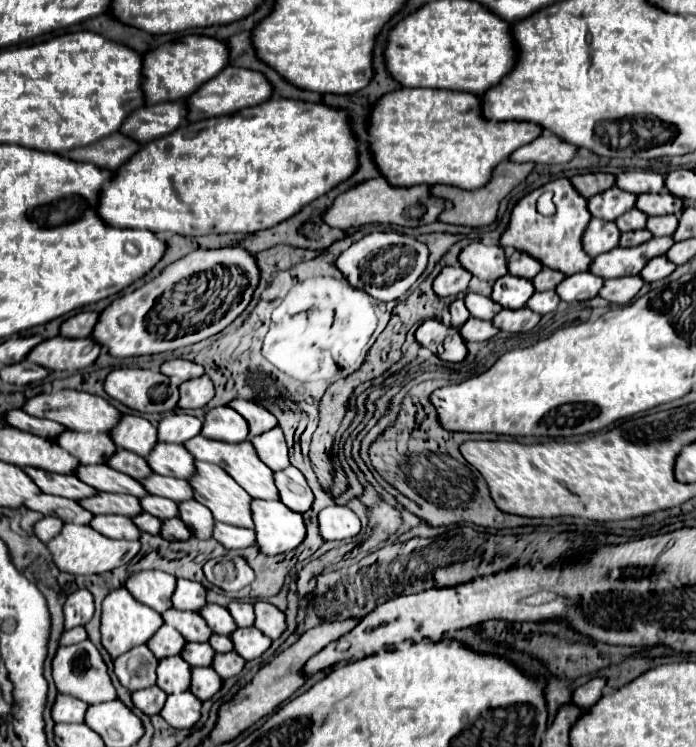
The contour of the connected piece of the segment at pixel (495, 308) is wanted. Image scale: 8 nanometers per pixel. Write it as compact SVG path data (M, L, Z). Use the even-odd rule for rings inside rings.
M467 294L465 296L465 306L469 308L471 316L475 318L481 318L481 320L493 320L493 316L497 312L501 312L501 304L493 302L491 298L487 296L479 296L479 294Z

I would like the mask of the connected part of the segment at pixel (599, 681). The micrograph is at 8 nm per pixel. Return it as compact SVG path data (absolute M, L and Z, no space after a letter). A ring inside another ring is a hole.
M595 676L593 680L589 680L587 684L583 684L575 690L573 702L581 708L591 708L601 698L601 692L603 692L605 684L607 684L605 676Z

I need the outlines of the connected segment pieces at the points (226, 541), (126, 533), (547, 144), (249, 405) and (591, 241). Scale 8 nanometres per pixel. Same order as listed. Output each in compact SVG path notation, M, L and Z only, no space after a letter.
M217 522L215 530L213 530L213 538L219 544L223 544L227 550L239 550L239 548L249 548L255 544L255 530Z
M117 514L95 516L91 520L91 528L115 540L139 540L141 538L141 530L133 524L133 520L125 516L117 516Z
M543 132L531 144L515 150L511 160L515 162L535 162L535 164L565 164L575 158L577 146L565 142L553 132Z
M237 400L237 402L229 404L229 406L233 406L233 408L247 420L247 424L249 424L249 434L251 434L251 436L259 436L259 434L269 432L271 428L277 426L275 416L273 416L271 412L267 412L263 406L255 404L255 402Z
M593 218L589 222L589 228L585 230L585 238L583 238L583 248L589 252L591 258L609 252L611 248L619 246L619 228L615 222L607 222L607 220L597 220Z

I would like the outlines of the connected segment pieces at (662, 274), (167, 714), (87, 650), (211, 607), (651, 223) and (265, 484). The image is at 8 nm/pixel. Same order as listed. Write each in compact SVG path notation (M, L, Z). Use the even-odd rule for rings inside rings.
M657 256L653 258L643 270L641 270L641 278L645 282L657 282L657 280L663 280L667 278L677 266L667 258L667 256Z
M191 692L171 694L165 702L165 708L161 710L161 716L173 728L193 728L201 720L201 700L197 700L197 696L193 696Z
M91 640L73 644L73 646L61 646L57 650L57 656L53 658L53 680L61 694L69 694L75 698L81 698L87 704L101 704L117 700L115 686L111 682L111 676L107 672L107 664L103 662L101 652L95 648Z
M207 604L199 614L207 620L209 628L213 628L215 634L231 636L237 630L237 624L235 624L233 616L227 612L227 608L221 608L217 604Z
M649 216L647 230L653 232L653 236L673 236L677 230L677 216Z
M195 436L185 446L195 456L195 460L219 464L241 488L245 488L249 492L251 498L279 500L277 486L275 486L275 480L273 480L273 470L269 470L269 466L261 462L261 458L257 456L257 452L255 452L255 448L253 448L253 444L249 440L239 442L239 444L227 444L227 442L217 442L217 440L205 438L205 436Z

